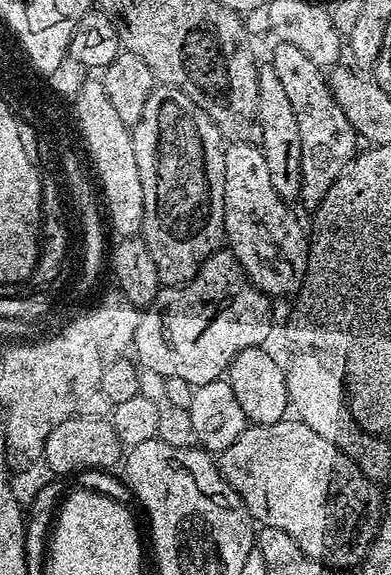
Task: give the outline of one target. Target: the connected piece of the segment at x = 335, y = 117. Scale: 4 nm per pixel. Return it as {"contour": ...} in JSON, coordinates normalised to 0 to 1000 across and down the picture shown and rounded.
{"contour":[[[719,75],[703,77],[701,82],[701,94],[685,99],[685,106],[698,113],[706,130],[716,130],[716,146],[726,150],[737,174],[747,179],[747,200],[757,200],[757,214],[767,221],[762,343],[785,367],[801,367],[829,346],[829,339],[839,339],[839,325],[859,318],[880,290],[890,290],[890,283],[910,271],[921,240],[900,214],[890,214],[885,197],[859,179],[826,122],[760,82]]]}

